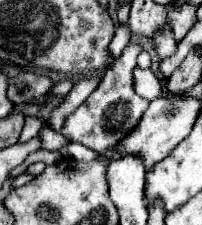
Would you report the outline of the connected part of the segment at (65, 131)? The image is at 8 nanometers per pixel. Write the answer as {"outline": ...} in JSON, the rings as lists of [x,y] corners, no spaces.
{"outline":[[[130,42],[124,48],[122,56],[108,70],[100,86],[70,116],[66,116],[66,122],[60,130],[62,136],[66,136],[72,142],[80,142],[86,148],[92,148],[94,152],[106,152],[108,148],[114,148],[140,122],[140,116],[150,104],[148,100],[140,98],[134,92],[132,70],[136,68],[136,58],[142,50],[144,50],[144,44],[140,42]]]}

